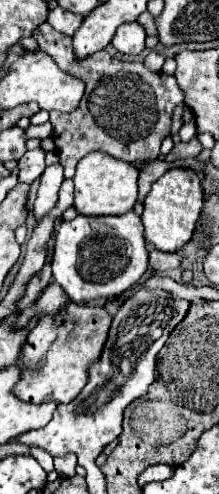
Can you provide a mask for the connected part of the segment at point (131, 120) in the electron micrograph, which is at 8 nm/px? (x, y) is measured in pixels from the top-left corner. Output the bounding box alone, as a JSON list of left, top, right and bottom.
[33,24,183,178]

